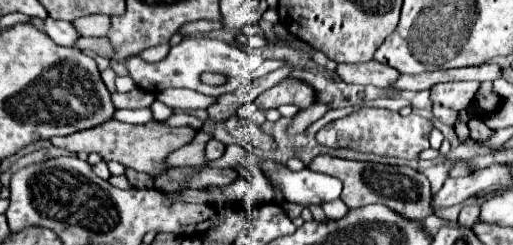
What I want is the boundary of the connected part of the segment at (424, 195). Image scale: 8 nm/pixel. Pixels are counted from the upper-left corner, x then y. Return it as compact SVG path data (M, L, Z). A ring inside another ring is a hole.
M318 155L308 165L312 171L320 171L332 177L338 177L344 185L342 201L348 209L358 209L370 203L382 203L396 211L398 215L410 219L410 221L422 221L424 217L432 215L430 211L430 183L412 167L406 165L386 165L386 163L364 163L364 161L350 161L350 159L338 159L330 155Z

